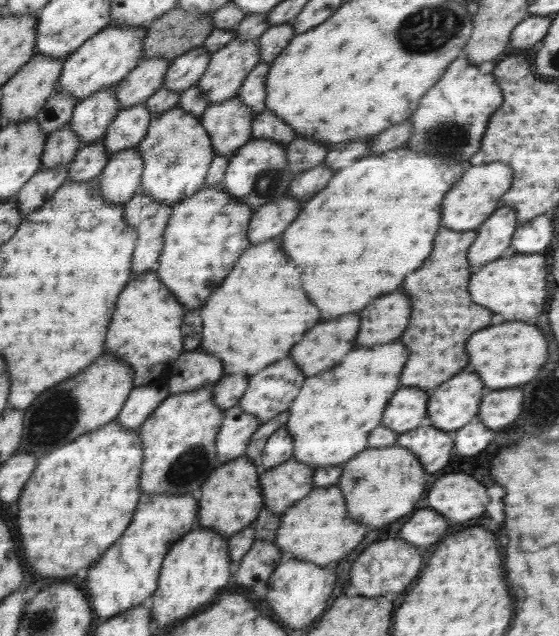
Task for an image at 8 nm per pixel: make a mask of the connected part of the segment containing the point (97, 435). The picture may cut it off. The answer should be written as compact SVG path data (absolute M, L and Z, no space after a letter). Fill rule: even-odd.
M112 420L106 426L82 434L74 442L50 452L50 456L40 458L36 470L32 472L28 484L22 490L22 496L18 500L20 512L16 514L16 528L20 534L22 554L26 558L26 564L40 578L54 580L74 576L80 568L88 568L94 562L84 554L90 542L98 546L96 558L100 560L104 550L108 550L108 546L112 546L124 534L140 498L138 474L143 461L142 449L144 448L138 431L126 430L118 420Z

